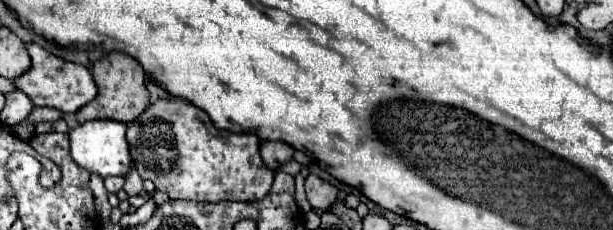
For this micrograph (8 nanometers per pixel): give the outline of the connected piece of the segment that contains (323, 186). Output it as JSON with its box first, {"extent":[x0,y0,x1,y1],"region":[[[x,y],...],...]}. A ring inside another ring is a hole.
{"extent":[306,174,338,210],"region":[[[310,174],[306,178],[306,196],[308,196],[308,202],[312,204],[312,208],[328,210],[334,204],[336,194],[338,194],[338,190],[334,186],[330,186],[328,182],[320,180],[316,174]]]}

